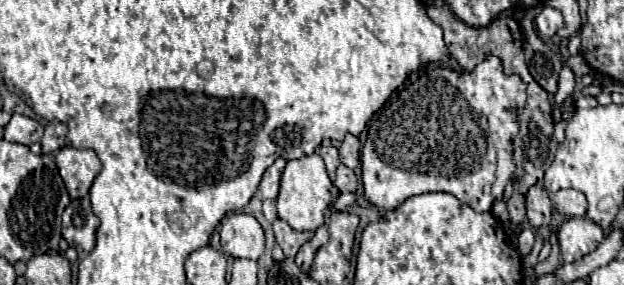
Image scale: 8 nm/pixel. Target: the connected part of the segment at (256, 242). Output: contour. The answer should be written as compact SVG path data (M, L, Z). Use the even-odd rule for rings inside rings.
M229 212L221 220L221 246L233 258L257 260L265 250L263 228L251 214Z

